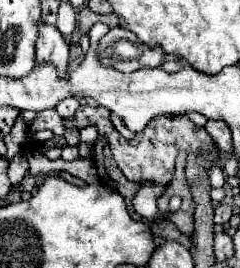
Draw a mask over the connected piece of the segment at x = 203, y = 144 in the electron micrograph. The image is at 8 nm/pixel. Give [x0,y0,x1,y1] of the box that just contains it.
[63,107,215,185]

